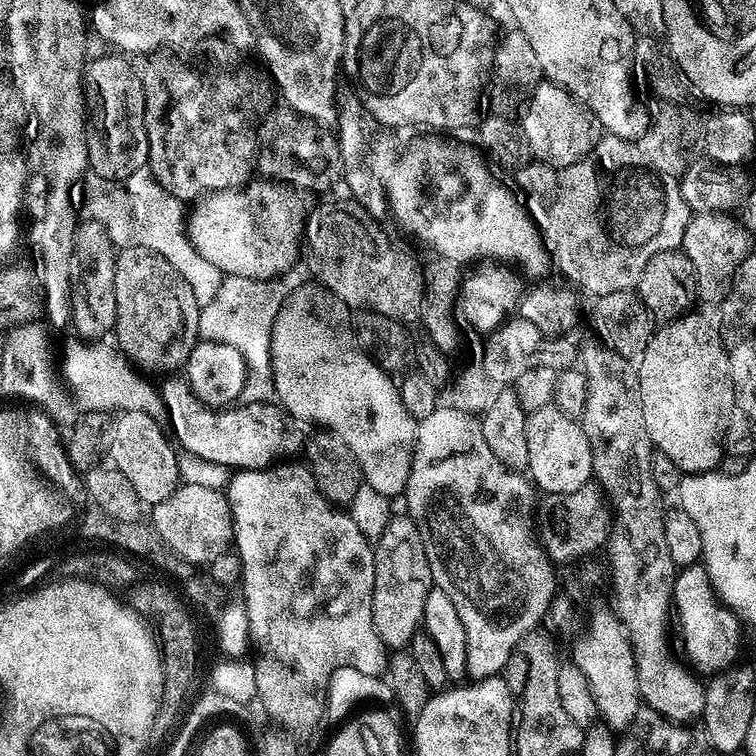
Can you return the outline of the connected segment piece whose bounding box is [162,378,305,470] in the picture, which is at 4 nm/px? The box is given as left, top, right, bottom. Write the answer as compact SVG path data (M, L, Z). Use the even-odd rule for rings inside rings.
M180 378L180 381L172 382L168 390L163 391L164 404L168 419L172 424L172 434L179 447L189 455L198 456L203 460L221 464L232 470L251 470L254 468L271 468L274 462L284 462L287 456L296 456L300 447L304 444L304 432L301 421L295 420L285 408L279 403L275 404L245 404L232 406L227 410L216 411L201 404L187 379Z

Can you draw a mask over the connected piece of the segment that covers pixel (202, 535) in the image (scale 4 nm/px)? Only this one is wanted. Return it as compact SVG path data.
M181 483L170 498L153 505L150 522L172 553L193 566L209 566L228 552L235 539L232 510L227 495L219 488Z

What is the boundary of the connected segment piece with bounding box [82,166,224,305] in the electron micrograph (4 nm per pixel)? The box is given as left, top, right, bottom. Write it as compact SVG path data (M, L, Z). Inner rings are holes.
M147 166L134 170L134 174L130 174L130 178L125 180L107 180L101 176L85 175L82 180L83 188L84 204L88 207L87 219L98 221L106 230L106 234L114 246L154 250L154 254L166 258L166 262L170 262L170 266L174 266L174 270L178 270L178 274L186 279L186 284L194 291L195 300L201 305L210 302L216 296L216 292L222 284L223 273L202 258L189 243L186 233L186 212L180 206L181 201L177 197L171 196L153 178L152 171Z

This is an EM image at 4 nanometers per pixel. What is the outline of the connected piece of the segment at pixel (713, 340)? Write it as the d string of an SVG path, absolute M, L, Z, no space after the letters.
M685 314L677 320L661 323L638 361L642 414L646 414L646 430L650 430L652 447L659 455L670 458L684 474L711 472L719 465L725 455L724 431L733 412L737 411L730 362L717 325L704 316L692 315Z

